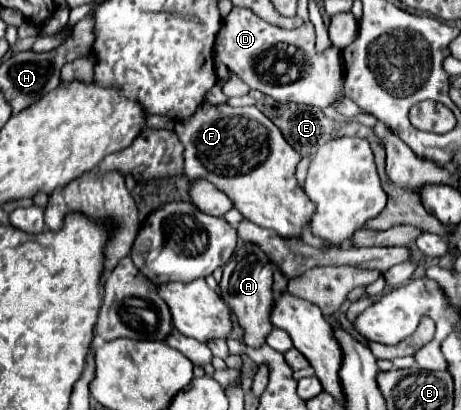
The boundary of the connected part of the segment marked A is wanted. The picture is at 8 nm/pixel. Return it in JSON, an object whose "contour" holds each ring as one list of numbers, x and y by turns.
{"contour":[[248,245,248,247,250,247,250,253,236,253,224,265,224,275,220,279,220,297,230,307,232,315,242,327,244,343,248,347,262,347,266,343,268,333,272,331,270,311,274,305,274,295,272,295,274,265,264,253,260,253,260,249,256,249,256,245]]}

